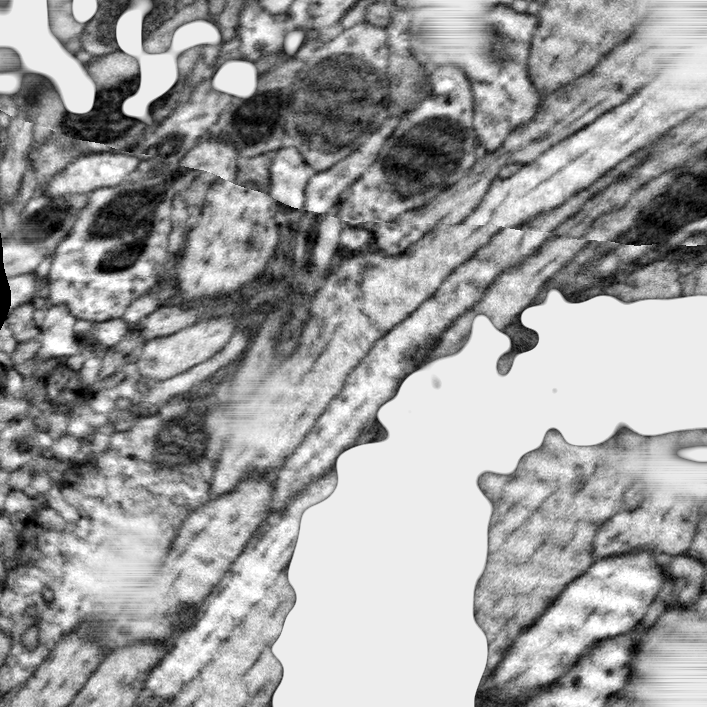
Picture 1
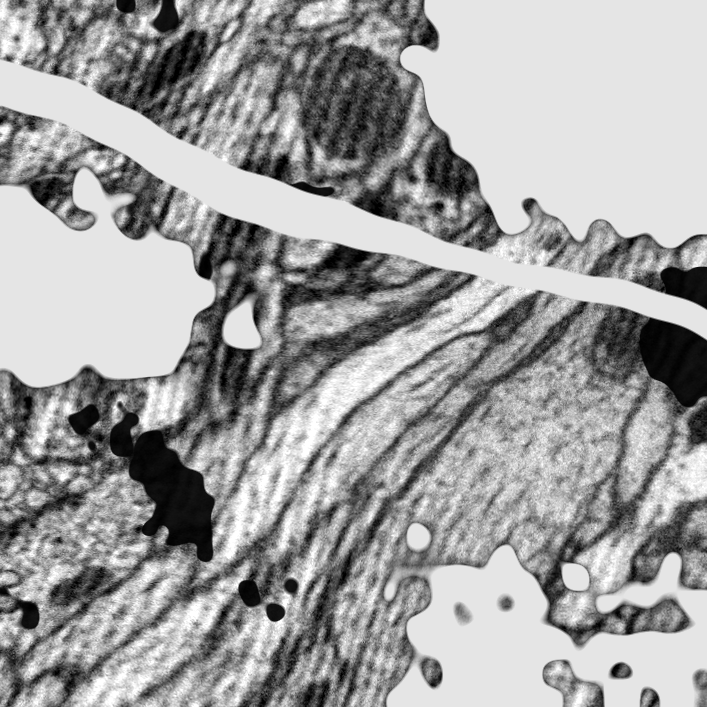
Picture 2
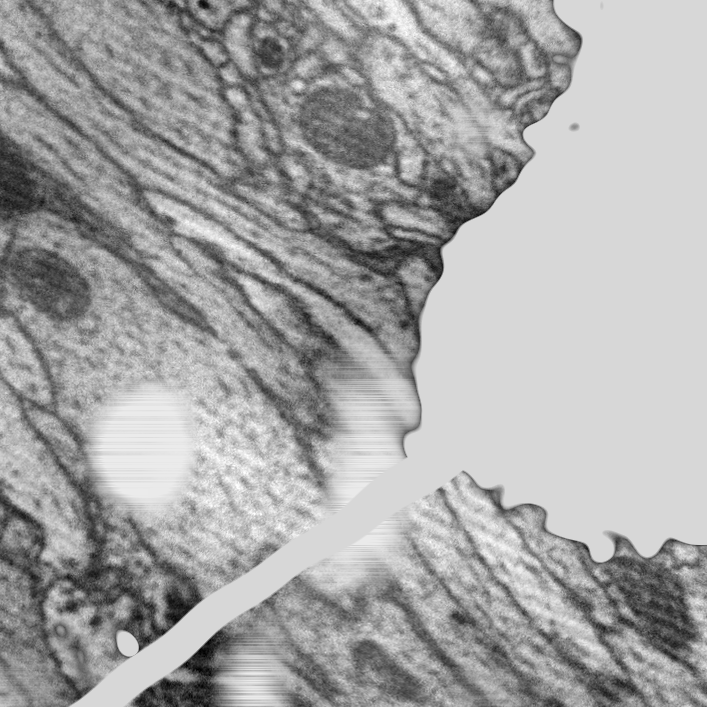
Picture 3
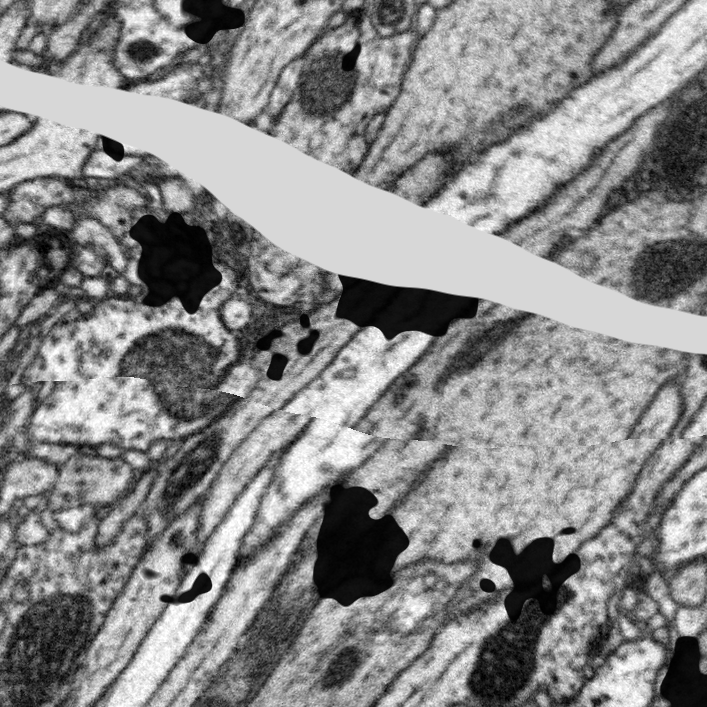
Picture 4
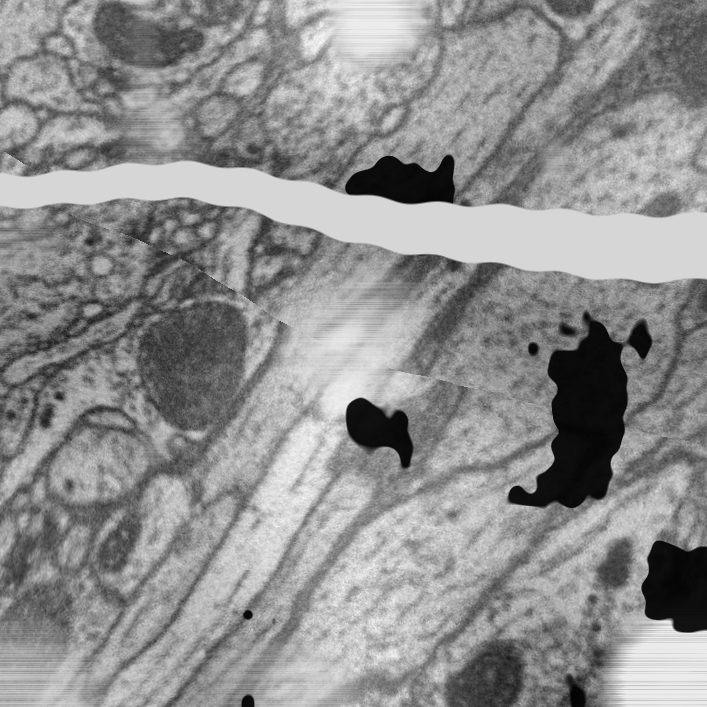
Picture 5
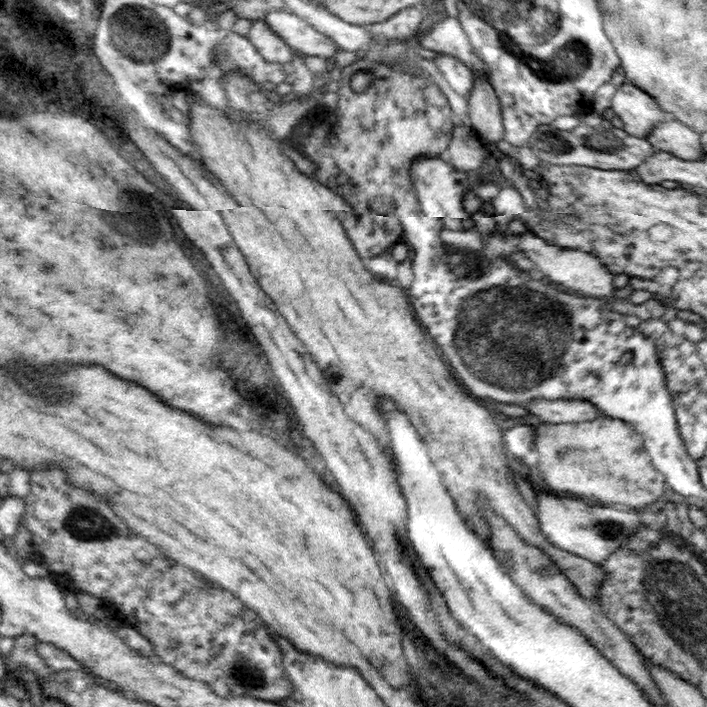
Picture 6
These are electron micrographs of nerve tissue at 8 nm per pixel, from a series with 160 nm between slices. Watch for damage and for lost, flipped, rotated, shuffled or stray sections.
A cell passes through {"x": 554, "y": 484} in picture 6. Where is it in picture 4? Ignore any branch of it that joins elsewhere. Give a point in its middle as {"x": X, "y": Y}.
{"x": 79, "y": 480}

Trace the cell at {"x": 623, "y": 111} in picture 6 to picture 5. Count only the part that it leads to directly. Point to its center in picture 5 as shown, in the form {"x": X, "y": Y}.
{"x": 43, "y": 82}

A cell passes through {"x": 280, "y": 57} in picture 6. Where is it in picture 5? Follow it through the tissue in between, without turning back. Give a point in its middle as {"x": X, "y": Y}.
{"x": 454, "y": 1}

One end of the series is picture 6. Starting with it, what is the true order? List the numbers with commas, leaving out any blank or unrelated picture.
6, 5, 4, 3, 2, 1

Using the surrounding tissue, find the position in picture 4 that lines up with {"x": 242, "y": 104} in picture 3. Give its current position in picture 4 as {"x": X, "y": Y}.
{"x": 416, "y": 58}

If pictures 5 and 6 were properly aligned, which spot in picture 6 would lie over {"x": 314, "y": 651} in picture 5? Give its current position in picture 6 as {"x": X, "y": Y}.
{"x": 387, "y": 662}

